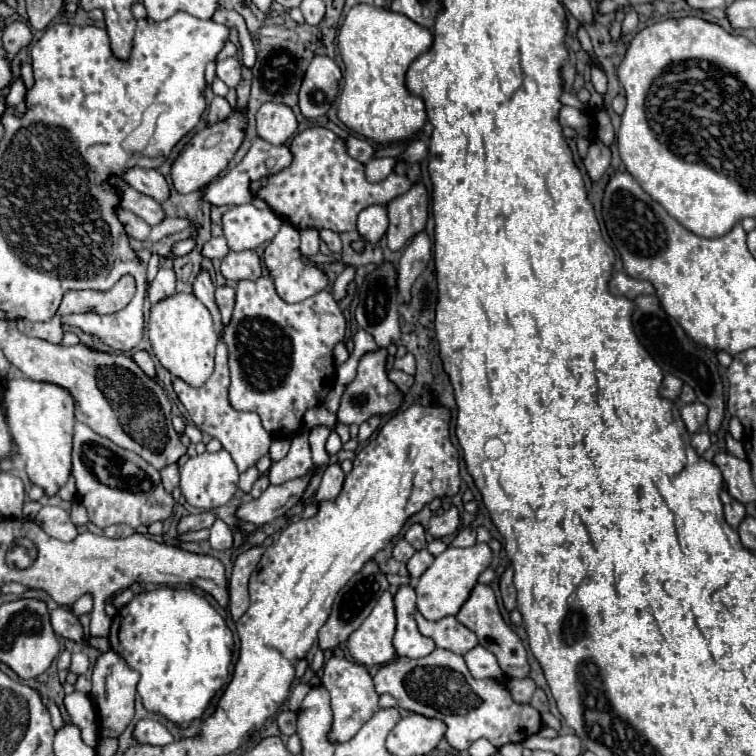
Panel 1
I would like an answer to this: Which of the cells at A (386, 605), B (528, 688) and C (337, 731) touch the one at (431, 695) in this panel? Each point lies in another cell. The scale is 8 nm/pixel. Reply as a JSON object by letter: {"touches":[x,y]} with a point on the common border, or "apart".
{"A":{"touches":[389,661]},"B":{"touches":[512,696]},"C":{"touches":[374,687]}}

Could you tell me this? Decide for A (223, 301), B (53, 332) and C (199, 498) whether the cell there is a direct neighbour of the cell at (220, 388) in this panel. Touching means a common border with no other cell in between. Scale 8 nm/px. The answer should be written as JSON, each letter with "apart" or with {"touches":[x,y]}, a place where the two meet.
{"A":"apart","B":"apart","C":{"touches":[231,458]}}

